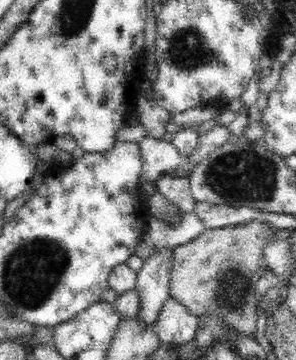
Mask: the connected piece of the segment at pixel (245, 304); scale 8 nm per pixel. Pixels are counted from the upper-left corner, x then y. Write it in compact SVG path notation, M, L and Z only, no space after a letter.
M250 221L247 224L235 224L233 227L207 229L206 232L181 247L173 249L170 268L169 296L183 305L189 313L199 318L204 315L219 316L227 326L239 330L245 336L255 337L257 323L257 306L255 284L268 269L264 259L264 249L271 243L277 232L271 231L261 221Z

